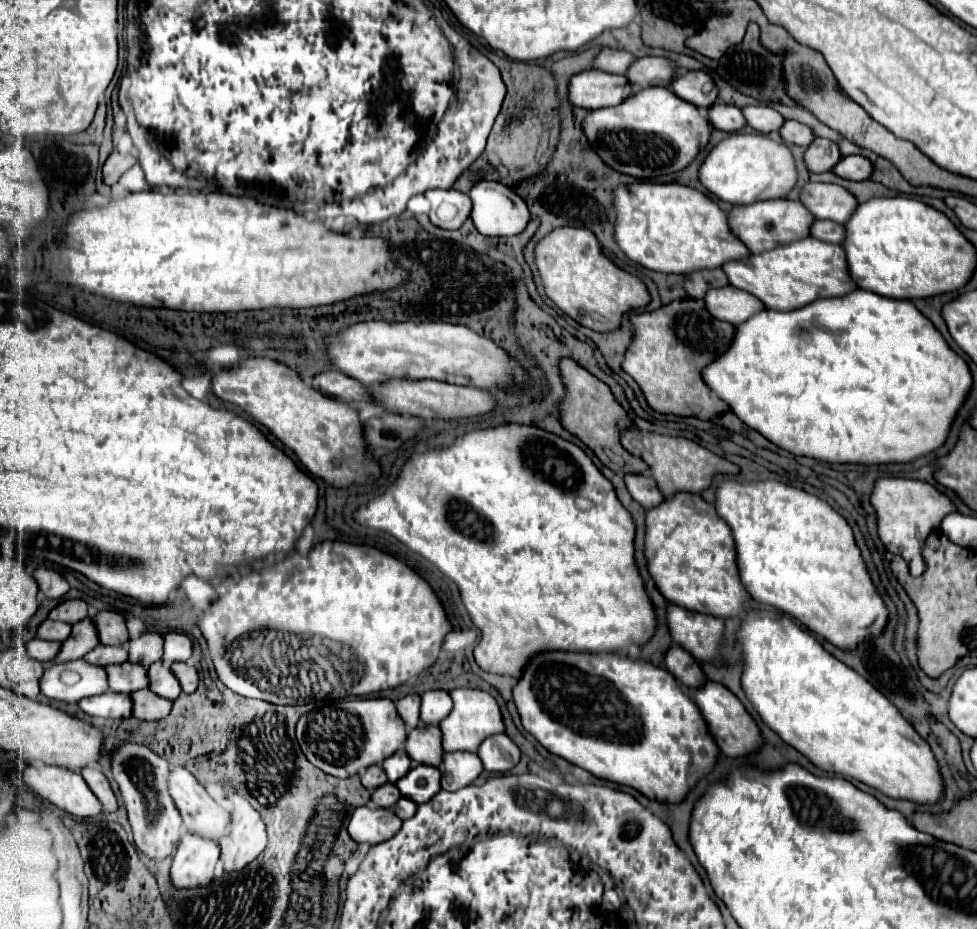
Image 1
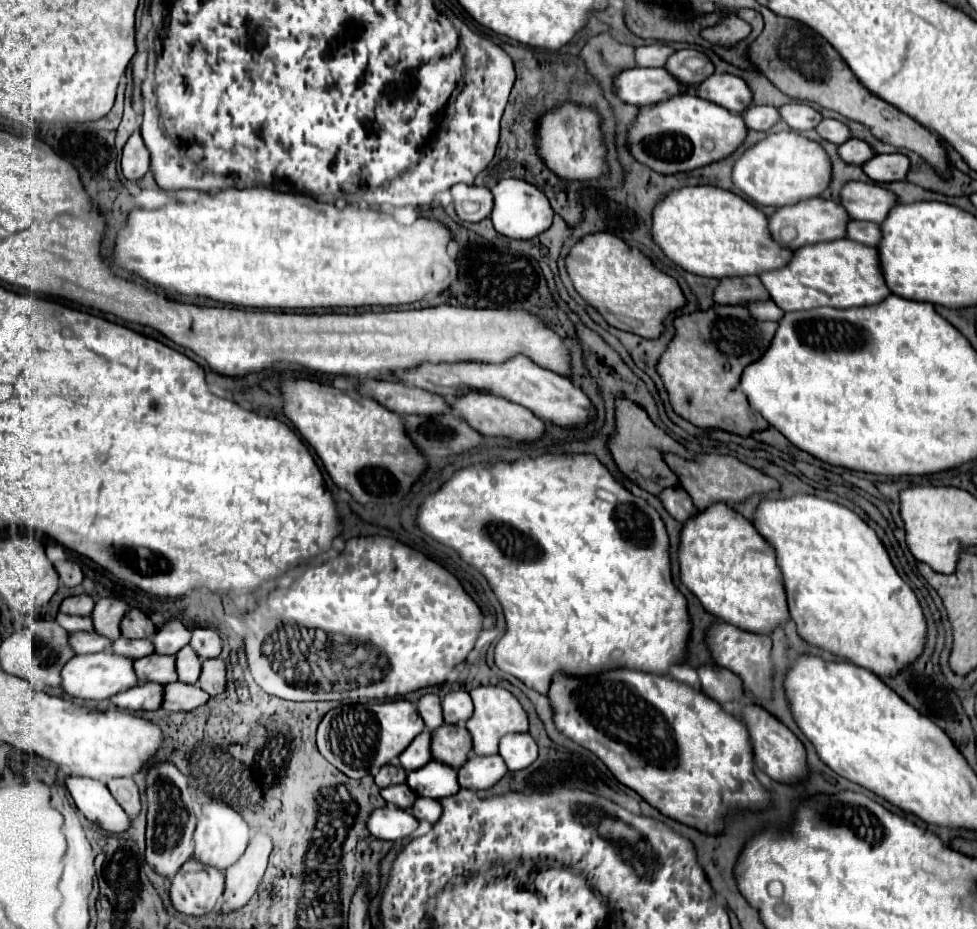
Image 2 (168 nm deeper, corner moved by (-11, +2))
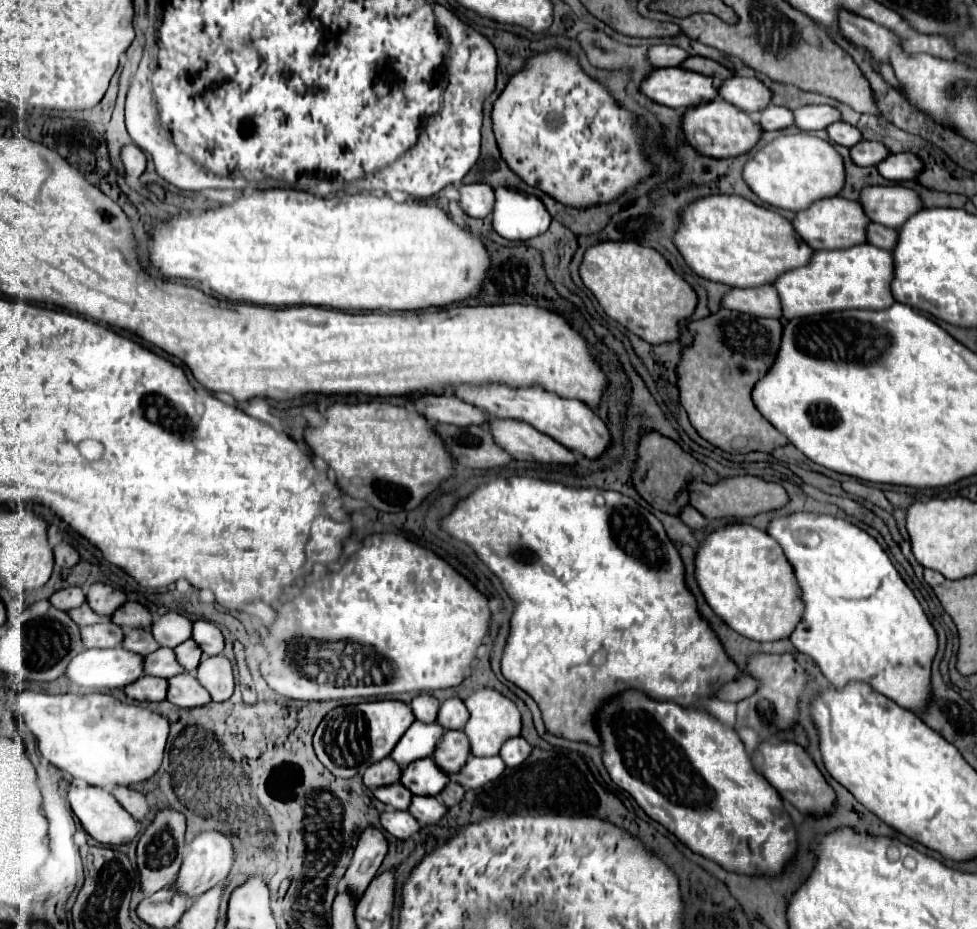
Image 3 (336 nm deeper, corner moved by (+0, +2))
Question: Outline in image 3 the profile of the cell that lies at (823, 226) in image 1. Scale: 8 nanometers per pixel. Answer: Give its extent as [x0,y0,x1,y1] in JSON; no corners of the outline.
[865,222,897,250]

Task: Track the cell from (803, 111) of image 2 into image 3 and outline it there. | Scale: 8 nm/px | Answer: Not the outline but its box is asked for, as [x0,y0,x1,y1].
[793,106,839,130]

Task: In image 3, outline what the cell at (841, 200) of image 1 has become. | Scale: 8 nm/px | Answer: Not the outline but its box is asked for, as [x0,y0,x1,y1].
[857,186,921,230]

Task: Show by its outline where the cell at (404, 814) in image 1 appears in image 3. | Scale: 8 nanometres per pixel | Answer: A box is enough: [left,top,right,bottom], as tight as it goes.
[409,796,447,824]

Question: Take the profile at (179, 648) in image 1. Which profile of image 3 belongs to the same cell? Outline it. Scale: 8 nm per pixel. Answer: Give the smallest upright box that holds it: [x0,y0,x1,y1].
[193,620,225,656]

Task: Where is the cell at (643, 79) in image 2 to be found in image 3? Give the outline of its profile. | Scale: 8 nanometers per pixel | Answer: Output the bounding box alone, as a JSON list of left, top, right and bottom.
[639,68,717,110]

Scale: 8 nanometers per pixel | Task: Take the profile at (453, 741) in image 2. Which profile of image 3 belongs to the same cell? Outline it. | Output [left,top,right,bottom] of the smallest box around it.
[433,730,469,776]

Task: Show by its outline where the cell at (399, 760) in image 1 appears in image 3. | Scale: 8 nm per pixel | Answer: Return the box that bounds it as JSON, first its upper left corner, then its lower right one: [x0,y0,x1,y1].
[391,722,445,766]

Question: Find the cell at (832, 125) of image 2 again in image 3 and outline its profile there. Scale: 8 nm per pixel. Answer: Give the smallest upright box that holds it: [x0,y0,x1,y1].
[827,122,863,148]

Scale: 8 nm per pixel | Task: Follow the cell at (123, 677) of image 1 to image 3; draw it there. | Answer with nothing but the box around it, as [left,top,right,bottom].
[143,648,181,678]

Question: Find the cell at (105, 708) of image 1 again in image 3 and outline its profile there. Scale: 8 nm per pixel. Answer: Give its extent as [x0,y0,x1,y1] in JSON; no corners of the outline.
[123,676,167,702]

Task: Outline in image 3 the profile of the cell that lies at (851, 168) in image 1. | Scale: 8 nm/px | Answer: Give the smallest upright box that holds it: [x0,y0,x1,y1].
[875,152,921,182]

